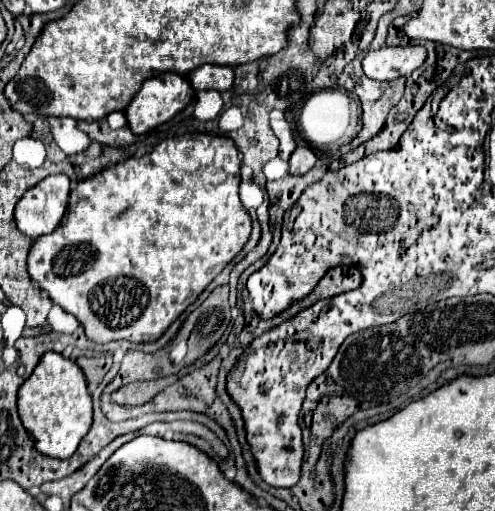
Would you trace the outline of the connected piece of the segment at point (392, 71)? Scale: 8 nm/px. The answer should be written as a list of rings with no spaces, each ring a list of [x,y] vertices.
[[[384,46],[380,50],[370,50],[362,64],[364,74],[372,80],[394,80],[398,76],[410,76],[426,60],[424,46]]]

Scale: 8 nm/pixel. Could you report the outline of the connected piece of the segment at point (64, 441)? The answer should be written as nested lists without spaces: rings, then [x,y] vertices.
[[[46,352],[32,376],[18,390],[18,414],[40,454],[70,458],[92,424],[92,398],[80,366],[58,352]]]

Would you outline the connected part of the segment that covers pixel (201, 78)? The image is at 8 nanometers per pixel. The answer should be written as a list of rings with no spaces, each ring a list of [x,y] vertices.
[[[204,64],[198,66],[188,74],[188,80],[196,92],[200,90],[218,90],[224,92],[234,82],[234,68],[232,66],[216,66],[216,64]]]

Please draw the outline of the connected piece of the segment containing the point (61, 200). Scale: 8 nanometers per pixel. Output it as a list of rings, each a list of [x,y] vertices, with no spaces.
[[[66,174],[46,176],[30,188],[14,210],[16,226],[32,240],[50,234],[62,220],[70,194],[70,178]]]

